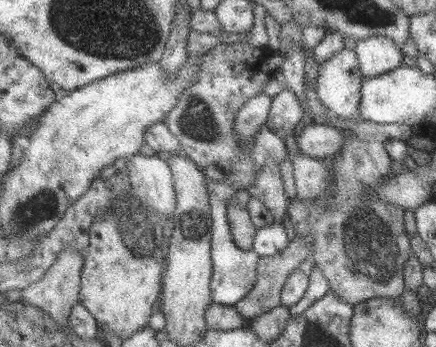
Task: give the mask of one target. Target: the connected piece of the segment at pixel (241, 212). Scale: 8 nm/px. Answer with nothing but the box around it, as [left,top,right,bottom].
[227,197,257,251]

